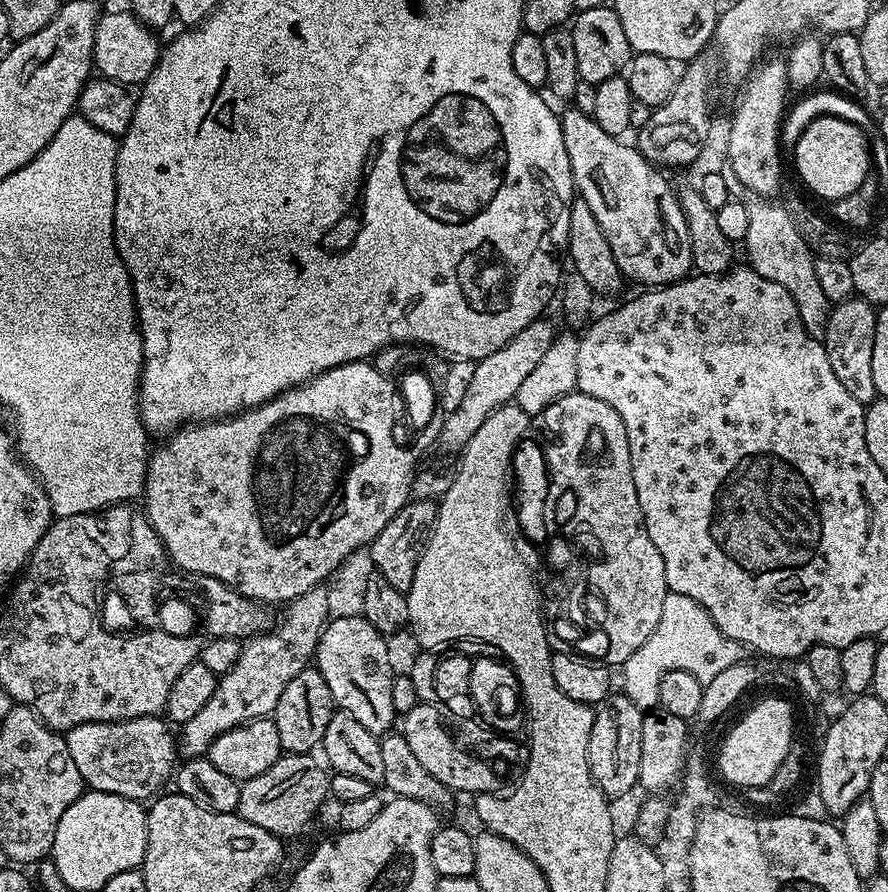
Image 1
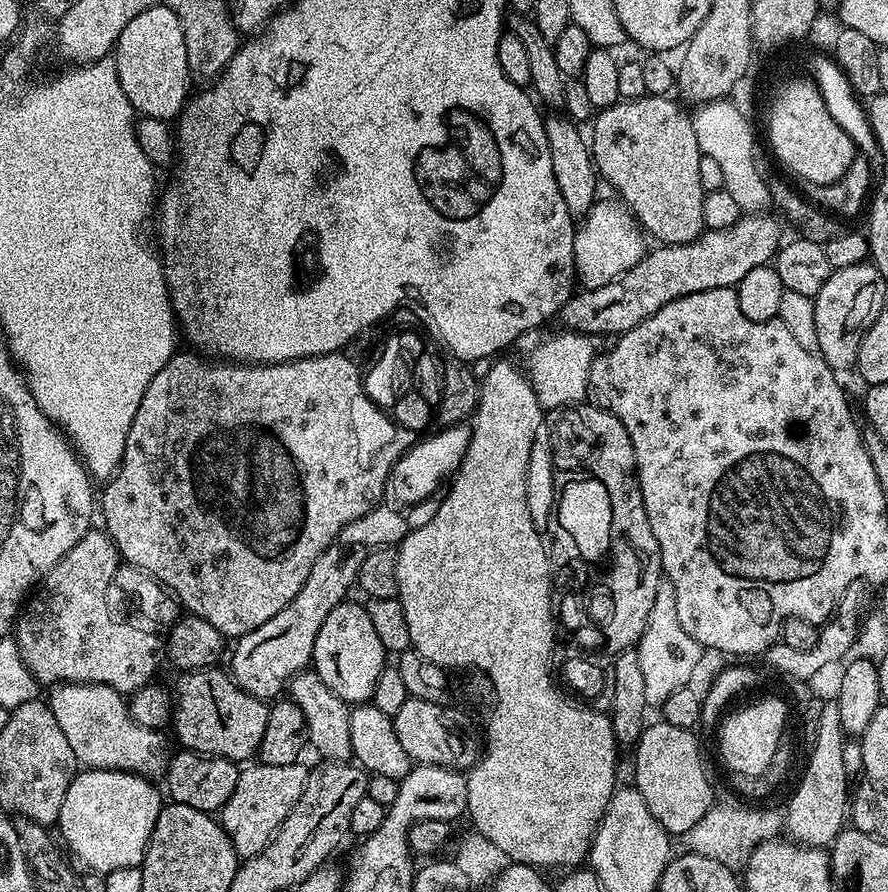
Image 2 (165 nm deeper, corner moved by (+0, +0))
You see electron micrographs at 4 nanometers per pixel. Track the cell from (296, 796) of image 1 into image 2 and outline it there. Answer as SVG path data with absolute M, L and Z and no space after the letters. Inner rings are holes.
M252 762L241 771L238 786L234 786L234 794L230 794L218 813L220 825L230 838L237 857L258 855L285 822L308 781L309 769L302 765L297 762L290 766L266 766Z

